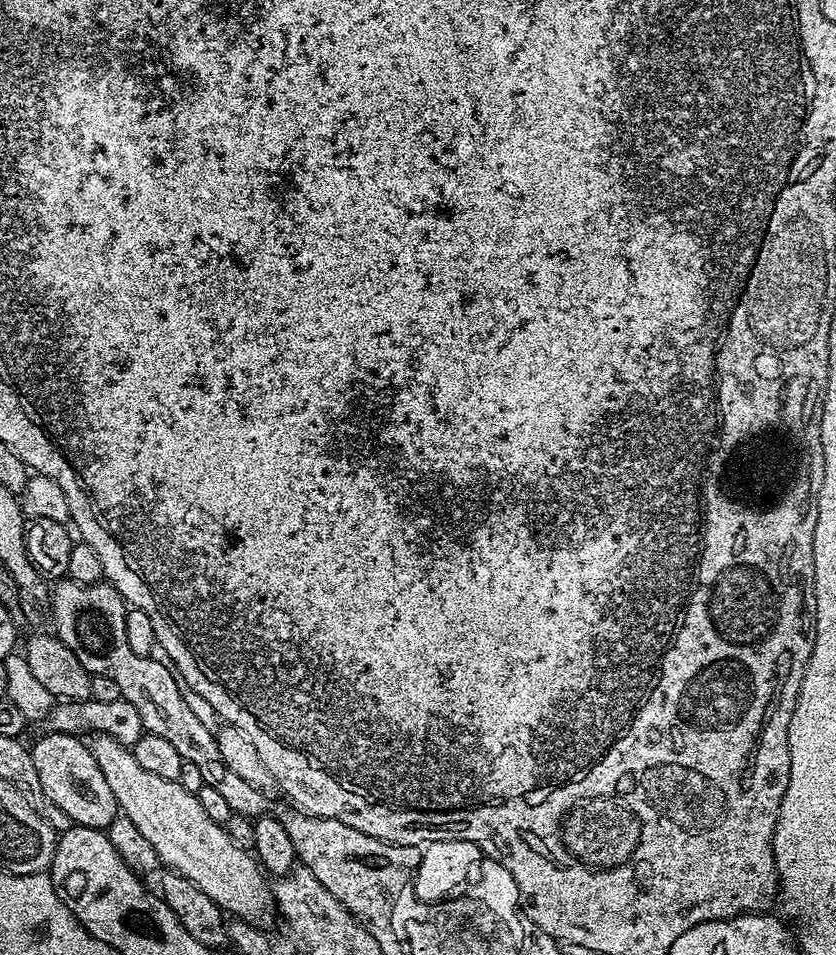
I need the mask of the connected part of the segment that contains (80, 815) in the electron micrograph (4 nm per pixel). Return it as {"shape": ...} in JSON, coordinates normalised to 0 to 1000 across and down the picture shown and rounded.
{"shape":[[[60,765],[51,770],[43,780],[37,780],[36,786],[41,806],[45,806],[45,819],[50,819],[53,838],[77,849],[87,864],[128,869],[132,861],[139,859],[141,847],[127,814],[117,806],[117,798],[112,798],[109,782],[94,771]]]}

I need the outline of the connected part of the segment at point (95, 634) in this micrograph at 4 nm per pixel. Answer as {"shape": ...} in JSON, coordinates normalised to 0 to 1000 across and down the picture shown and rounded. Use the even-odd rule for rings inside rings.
{"shape":[[[74,605],[66,612],[63,620],[62,617],[60,620],[66,665],[89,682],[106,707],[124,708],[141,715],[145,732],[156,735],[156,739],[164,743],[173,766],[196,773],[207,779],[220,798],[233,800],[244,821],[255,824],[274,841],[281,853],[303,857],[319,853],[324,849],[324,835],[270,802],[255,763],[233,751],[213,723],[212,707],[207,701],[197,692],[187,691],[188,688],[163,686],[156,680],[150,649],[153,635],[146,623],[127,609],[100,613]]]}

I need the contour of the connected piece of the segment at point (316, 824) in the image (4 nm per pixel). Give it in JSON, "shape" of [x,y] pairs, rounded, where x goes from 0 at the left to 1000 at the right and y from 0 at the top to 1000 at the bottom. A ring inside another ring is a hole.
{"shape":[[[343,845],[331,847],[328,853],[337,861],[342,873],[352,882],[358,904],[372,911],[380,924],[384,924],[385,928],[389,928],[390,932],[394,932],[395,936],[404,940],[411,949],[431,947],[431,942],[440,947],[440,938],[435,938],[435,934],[440,934],[440,917],[431,913],[431,905],[440,905],[440,901],[469,901],[474,892],[464,892],[464,888],[470,884],[433,873],[431,869],[414,865],[403,858],[386,858],[360,847]],[[421,905],[426,905],[426,909],[421,909]]]}

